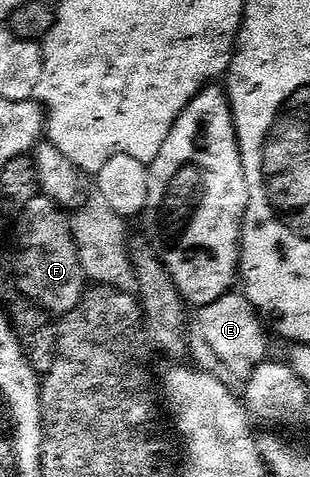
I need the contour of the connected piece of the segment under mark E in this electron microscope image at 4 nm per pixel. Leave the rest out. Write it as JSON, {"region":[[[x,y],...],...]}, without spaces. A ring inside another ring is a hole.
{"region":[[[230,293],[219,297],[219,301],[200,308],[196,315],[206,345],[217,354],[218,361],[227,370],[234,371],[235,374],[241,375],[241,377],[248,377],[259,364],[270,358],[270,336],[267,334],[262,320],[244,294]],[[264,330],[267,336],[265,336]]]}

